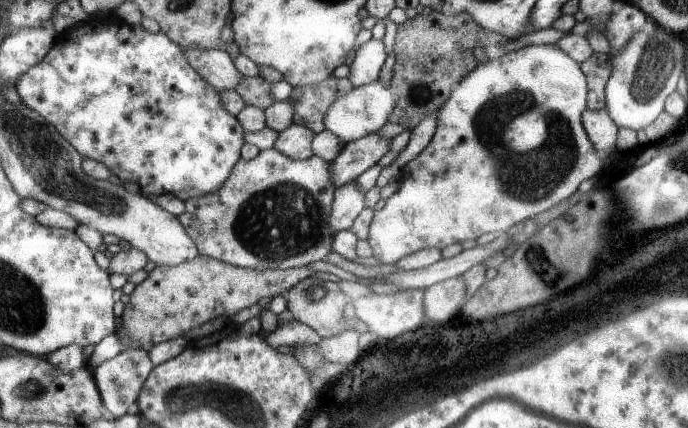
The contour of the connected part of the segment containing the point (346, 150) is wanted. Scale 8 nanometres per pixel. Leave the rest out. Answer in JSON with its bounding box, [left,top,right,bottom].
[328,131,390,190]

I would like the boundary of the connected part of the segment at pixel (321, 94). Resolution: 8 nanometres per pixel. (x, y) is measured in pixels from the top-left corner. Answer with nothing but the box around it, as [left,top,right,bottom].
[287,75,352,134]

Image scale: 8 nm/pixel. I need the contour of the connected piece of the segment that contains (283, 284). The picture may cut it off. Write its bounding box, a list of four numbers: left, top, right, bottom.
[116,254,314,352]

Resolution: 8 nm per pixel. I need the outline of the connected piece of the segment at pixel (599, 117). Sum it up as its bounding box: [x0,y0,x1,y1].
[583,107,619,155]

